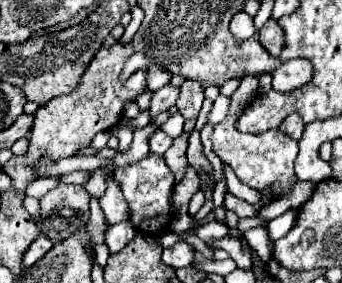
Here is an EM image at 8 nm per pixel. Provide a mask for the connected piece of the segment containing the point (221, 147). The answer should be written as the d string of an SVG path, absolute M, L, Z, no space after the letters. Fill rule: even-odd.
M247 76L241 80L241 86L235 90L235 94L231 96L231 110L227 114L227 118L223 122L219 122L213 130L213 150L215 154L227 162L233 172L237 174L237 178L247 184L249 188L257 188L257 190L273 190L275 194L283 196L289 194L293 184L297 182L295 172L293 172L293 162L297 158L297 140L289 138L287 134L279 132L279 130L267 130L263 134L241 134L235 128L235 122L239 118L239 114L245 110L245 106L255 98L259 88L259 80L257 76Z

